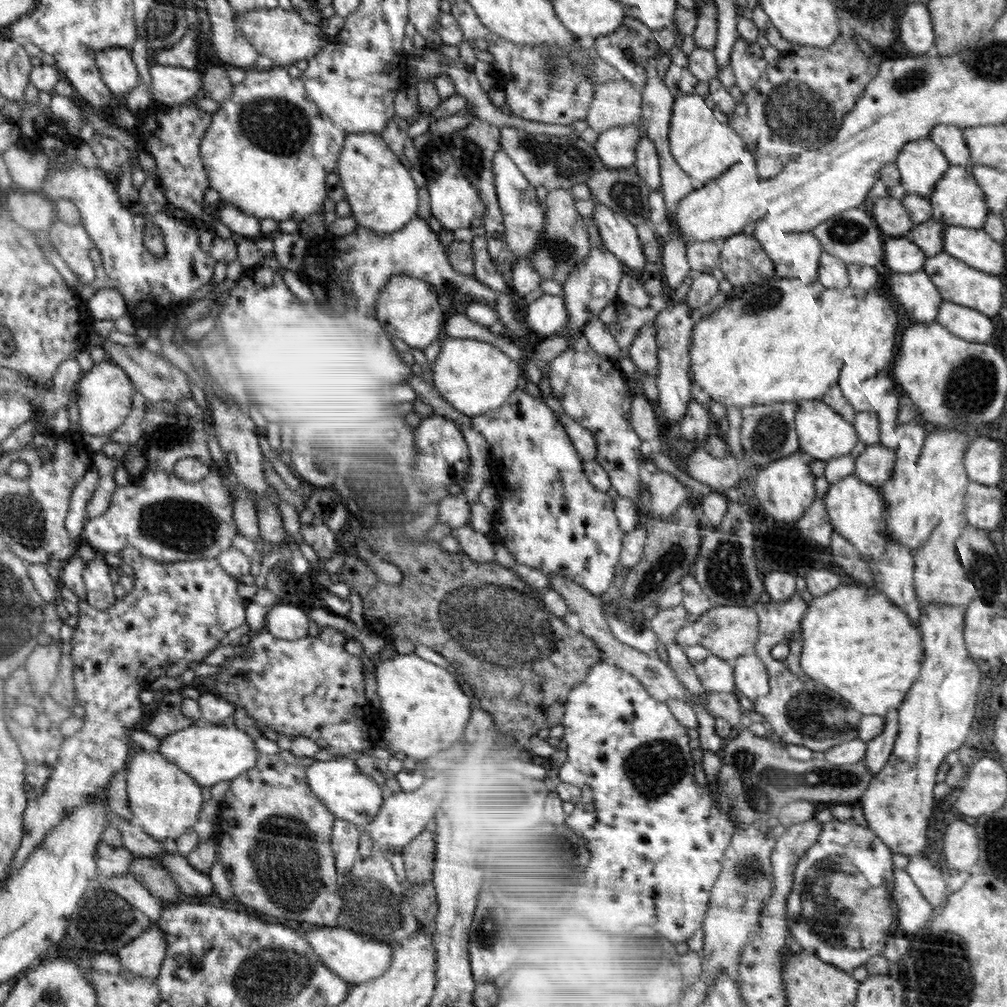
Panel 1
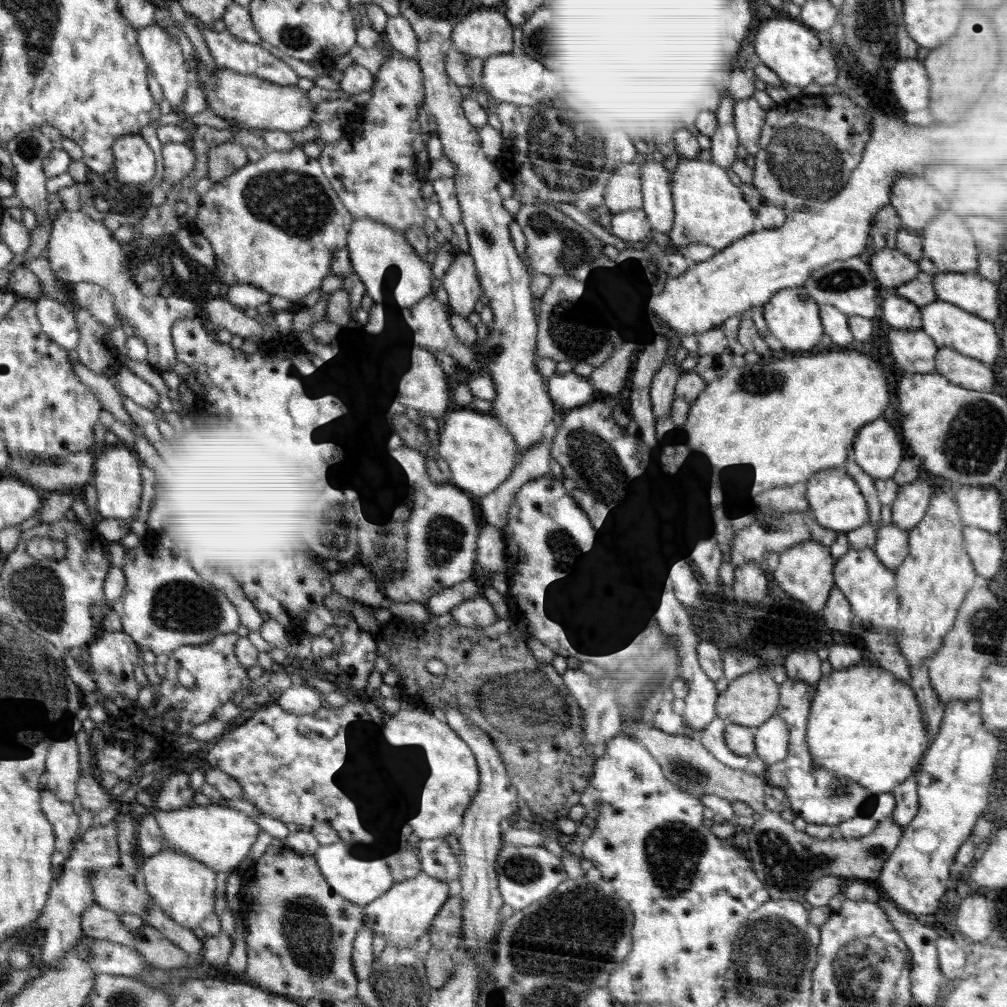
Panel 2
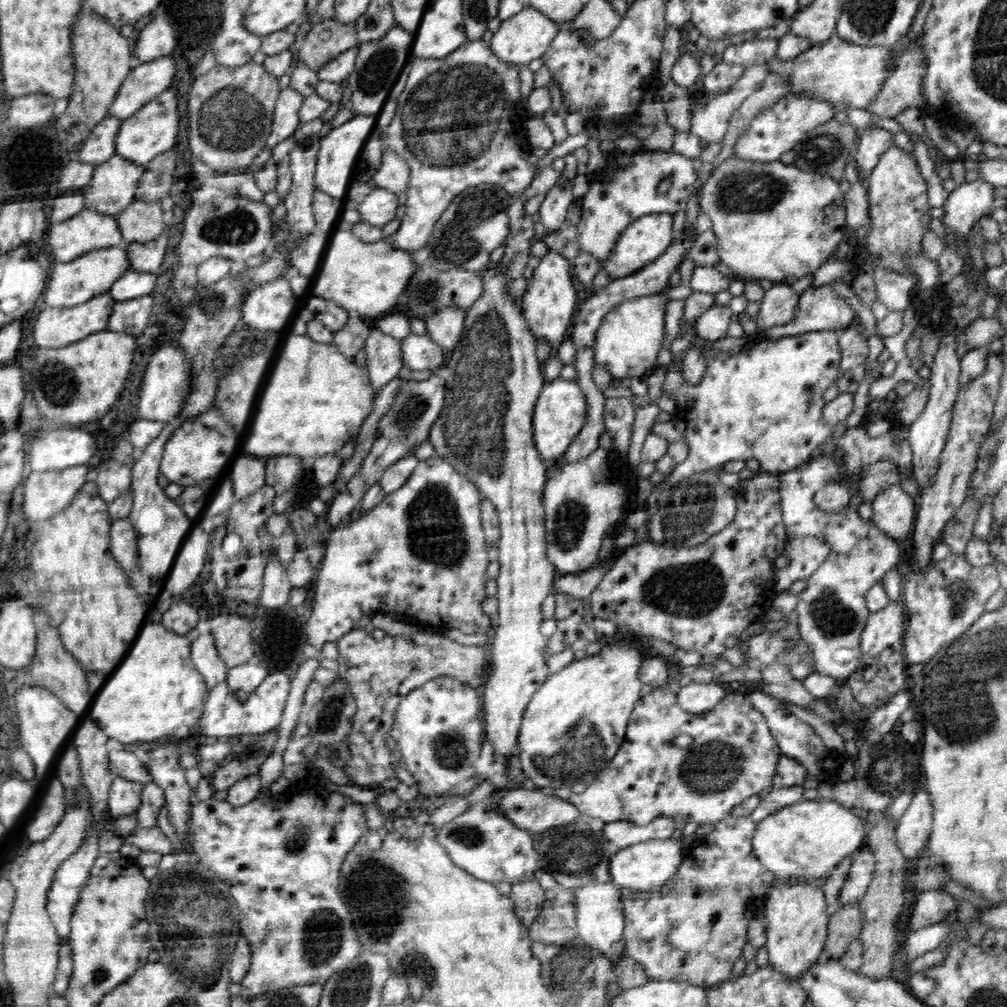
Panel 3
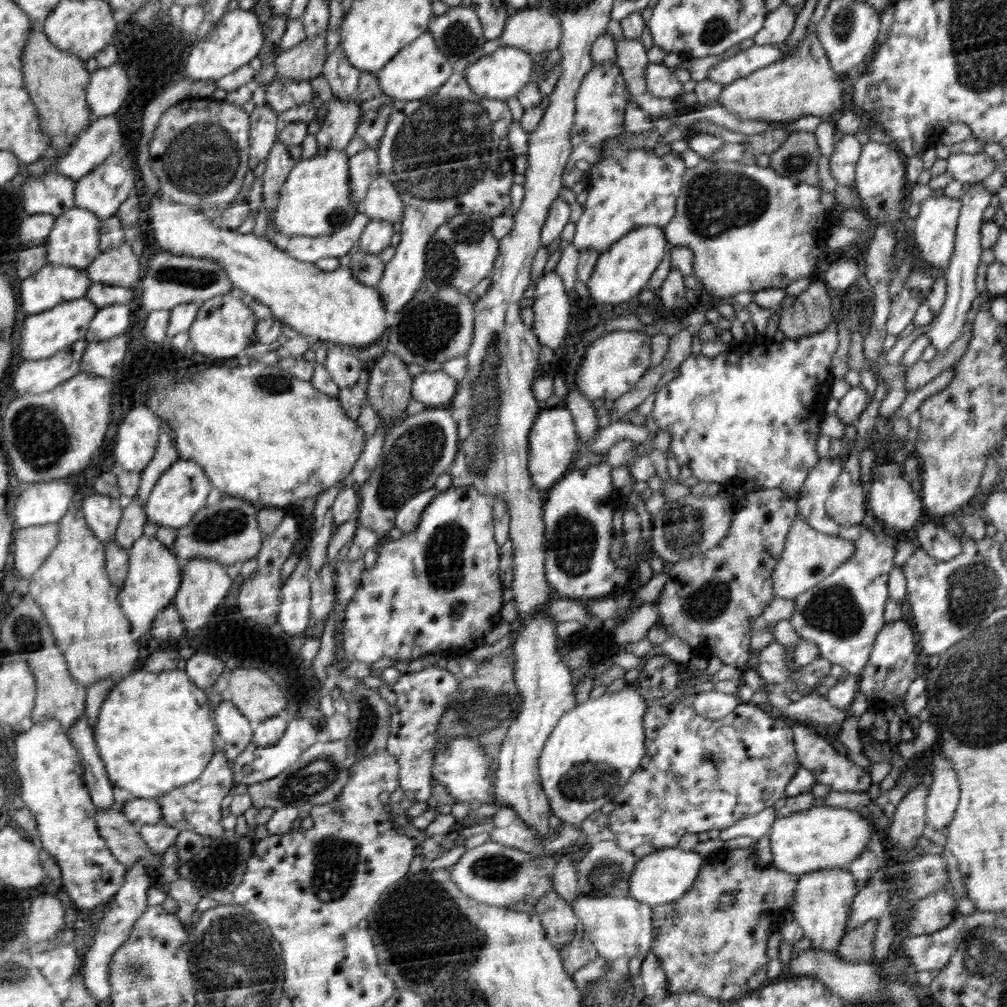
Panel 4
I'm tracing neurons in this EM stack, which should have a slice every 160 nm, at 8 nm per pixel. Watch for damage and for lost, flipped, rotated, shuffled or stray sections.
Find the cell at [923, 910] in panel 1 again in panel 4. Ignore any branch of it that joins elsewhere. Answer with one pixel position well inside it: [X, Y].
[114, 928]

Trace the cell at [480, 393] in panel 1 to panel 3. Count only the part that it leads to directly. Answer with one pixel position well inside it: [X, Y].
[561, 412]

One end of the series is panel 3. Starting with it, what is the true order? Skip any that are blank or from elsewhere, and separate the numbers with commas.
3, 4, 2, 1

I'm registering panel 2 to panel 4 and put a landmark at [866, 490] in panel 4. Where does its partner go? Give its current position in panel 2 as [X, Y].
[140, 490]

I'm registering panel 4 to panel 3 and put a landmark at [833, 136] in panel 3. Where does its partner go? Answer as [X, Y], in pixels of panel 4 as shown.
[817, 143]

